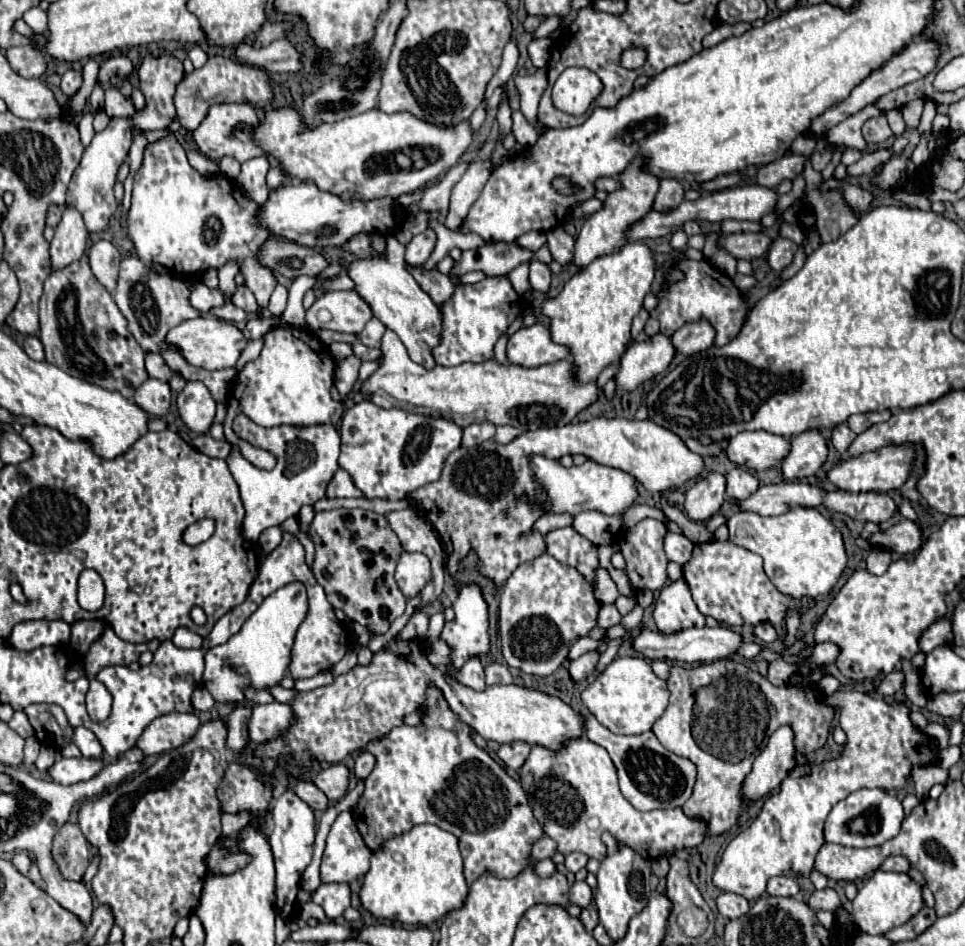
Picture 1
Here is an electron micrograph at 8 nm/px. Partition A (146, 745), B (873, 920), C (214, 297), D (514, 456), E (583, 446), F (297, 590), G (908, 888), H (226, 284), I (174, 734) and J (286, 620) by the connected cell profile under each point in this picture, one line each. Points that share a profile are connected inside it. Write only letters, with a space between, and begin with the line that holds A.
A I
B G
C
D E
F J
H

